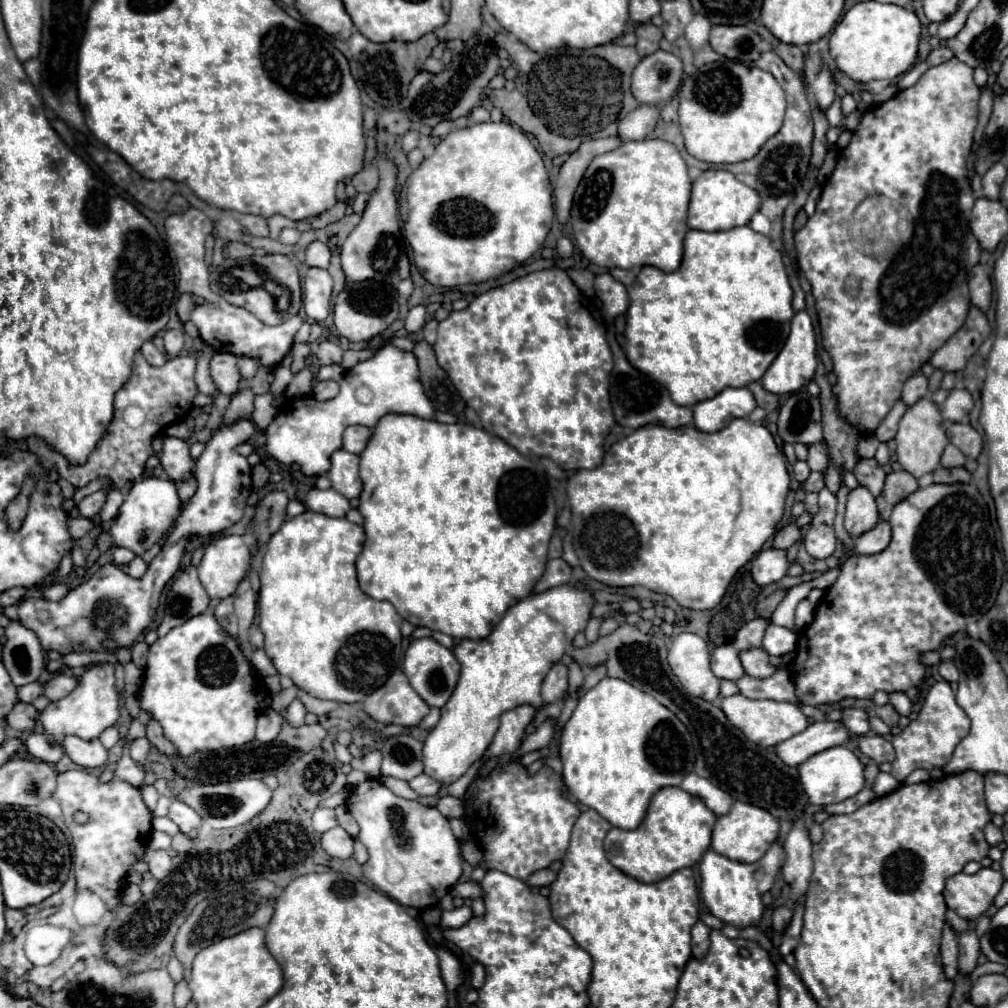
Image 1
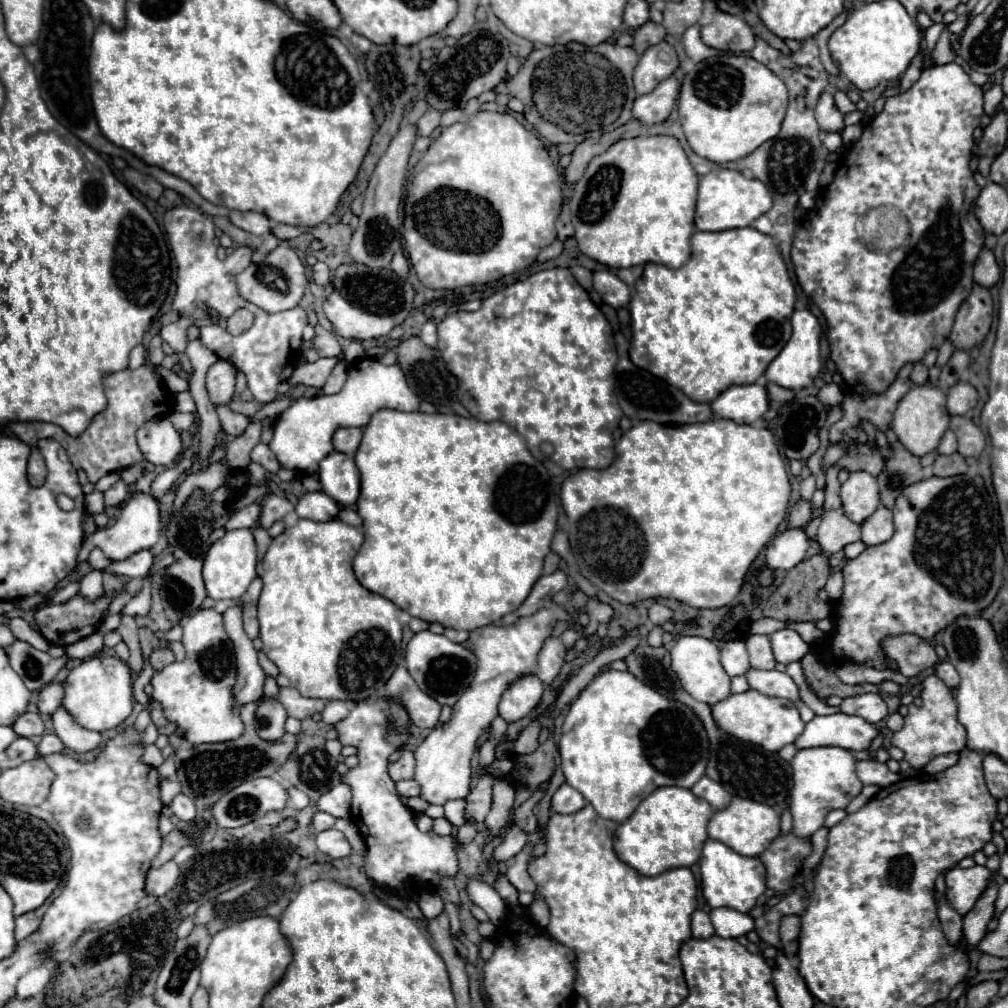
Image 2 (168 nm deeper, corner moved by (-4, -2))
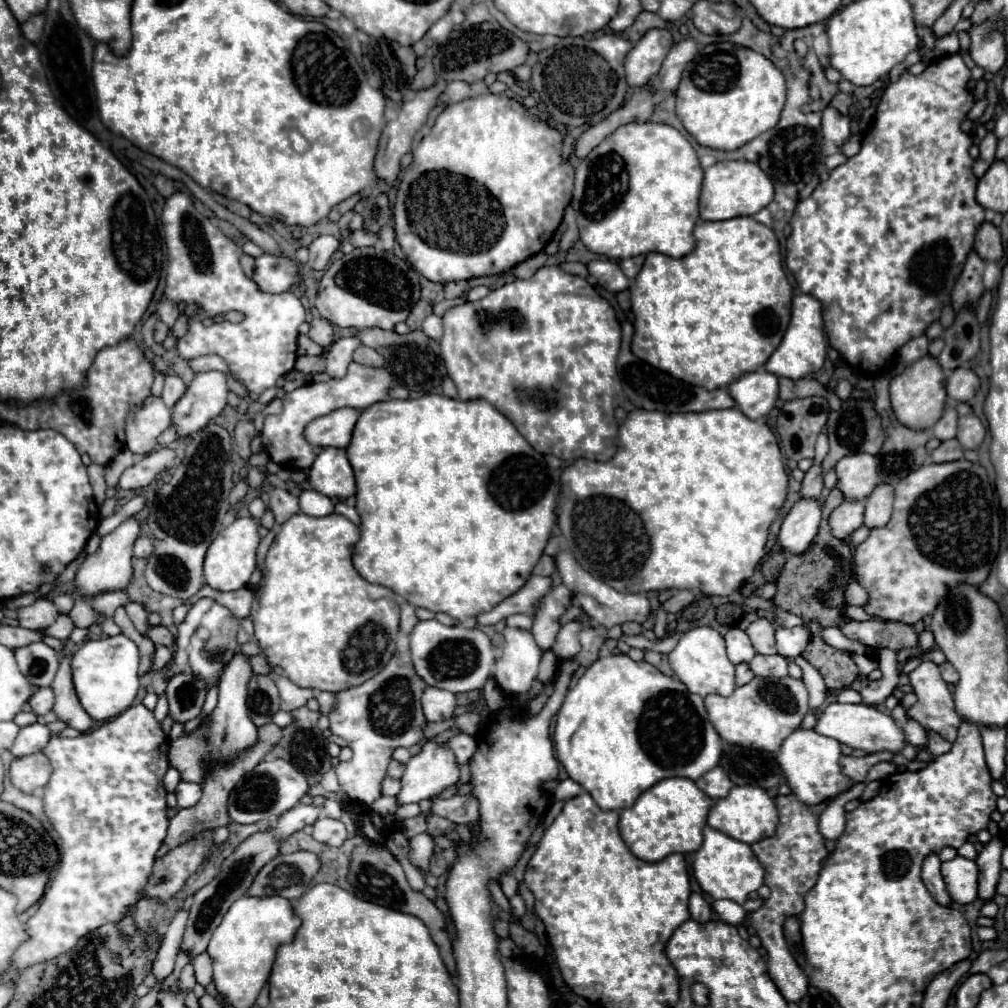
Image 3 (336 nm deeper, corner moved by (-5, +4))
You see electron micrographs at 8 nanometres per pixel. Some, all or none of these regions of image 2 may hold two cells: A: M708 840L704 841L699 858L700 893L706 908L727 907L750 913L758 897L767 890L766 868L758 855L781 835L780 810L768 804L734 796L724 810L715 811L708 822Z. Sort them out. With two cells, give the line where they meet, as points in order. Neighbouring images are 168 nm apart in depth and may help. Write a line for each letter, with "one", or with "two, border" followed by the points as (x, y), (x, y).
A: two, border (709, 838), (726, 843), (734, 851), (742, 855), (757, 857)

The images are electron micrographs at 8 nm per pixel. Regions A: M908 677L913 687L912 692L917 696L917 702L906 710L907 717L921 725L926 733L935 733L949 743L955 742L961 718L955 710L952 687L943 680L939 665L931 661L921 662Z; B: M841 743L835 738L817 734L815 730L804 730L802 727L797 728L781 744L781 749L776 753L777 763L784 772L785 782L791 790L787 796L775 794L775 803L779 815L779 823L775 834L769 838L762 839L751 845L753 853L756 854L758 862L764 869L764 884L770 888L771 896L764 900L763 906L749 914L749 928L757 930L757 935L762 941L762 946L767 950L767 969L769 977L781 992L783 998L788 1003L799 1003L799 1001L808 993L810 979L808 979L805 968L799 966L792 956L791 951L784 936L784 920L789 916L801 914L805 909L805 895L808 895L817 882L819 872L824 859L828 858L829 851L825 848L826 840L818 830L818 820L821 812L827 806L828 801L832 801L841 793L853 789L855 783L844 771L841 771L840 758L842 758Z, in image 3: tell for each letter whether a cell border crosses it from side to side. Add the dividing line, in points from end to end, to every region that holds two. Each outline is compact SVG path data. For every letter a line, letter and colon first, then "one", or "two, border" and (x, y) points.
A: one
B: two, border (791, 793), (806, 805), (827, 802)

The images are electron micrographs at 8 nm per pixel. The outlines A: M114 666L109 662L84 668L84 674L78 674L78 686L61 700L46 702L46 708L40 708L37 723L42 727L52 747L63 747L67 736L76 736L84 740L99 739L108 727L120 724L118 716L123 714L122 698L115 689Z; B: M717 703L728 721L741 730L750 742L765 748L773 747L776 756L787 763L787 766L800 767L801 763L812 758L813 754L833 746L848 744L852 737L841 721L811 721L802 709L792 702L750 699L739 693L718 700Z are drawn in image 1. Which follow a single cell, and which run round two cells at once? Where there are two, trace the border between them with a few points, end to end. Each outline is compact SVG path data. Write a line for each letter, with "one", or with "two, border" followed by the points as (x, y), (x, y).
A: one
B: two, border (811, 721), (802, 731), (780, 741), (774, 748)

